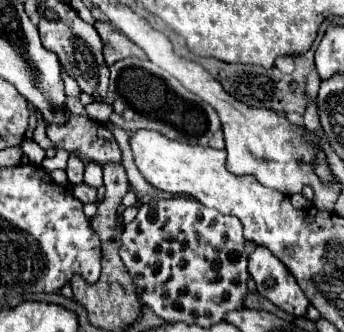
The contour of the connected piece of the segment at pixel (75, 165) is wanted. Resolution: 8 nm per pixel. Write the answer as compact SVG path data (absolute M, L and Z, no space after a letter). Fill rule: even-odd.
M70 156L68 160L68 168L66 168L68 180L72 184L82 184L82 176L84 176L84 162L78 156Z

